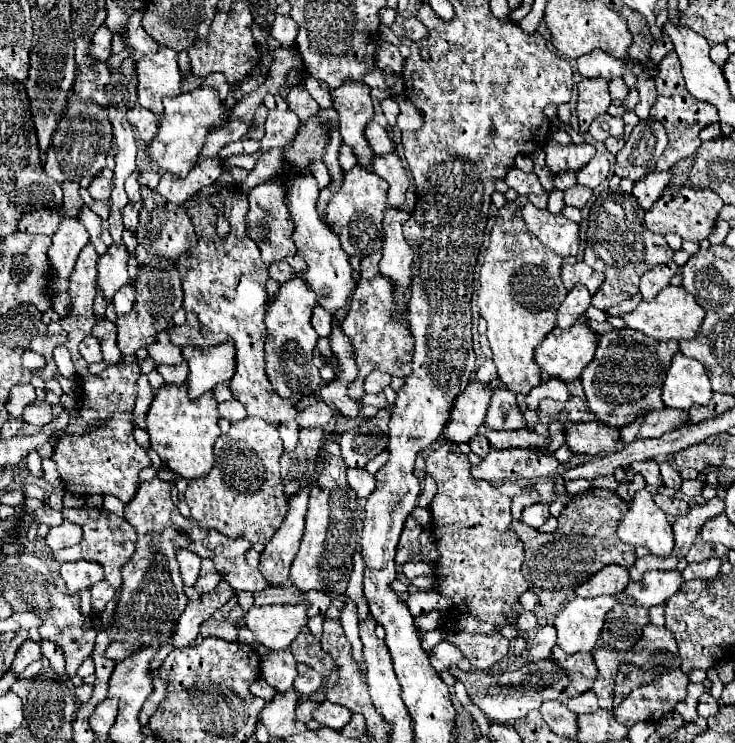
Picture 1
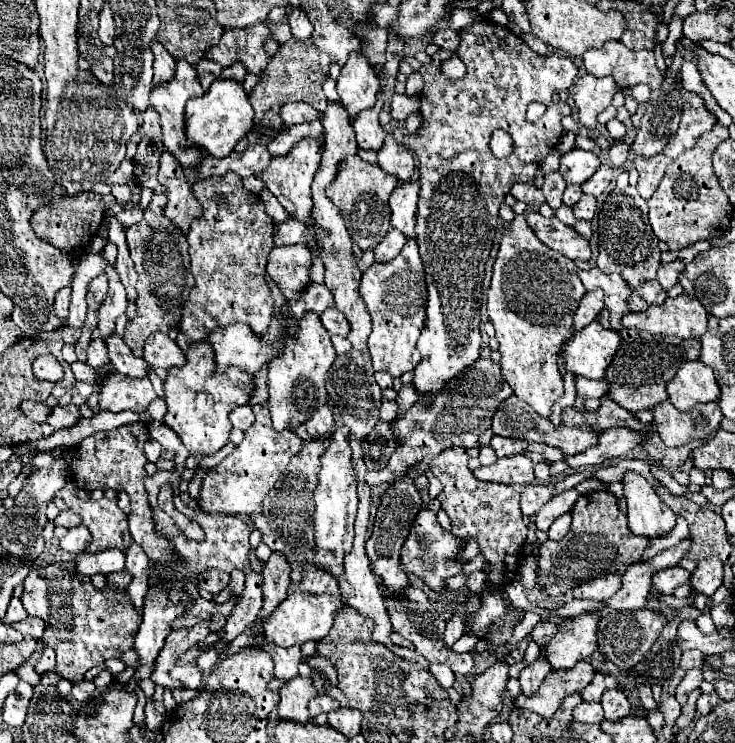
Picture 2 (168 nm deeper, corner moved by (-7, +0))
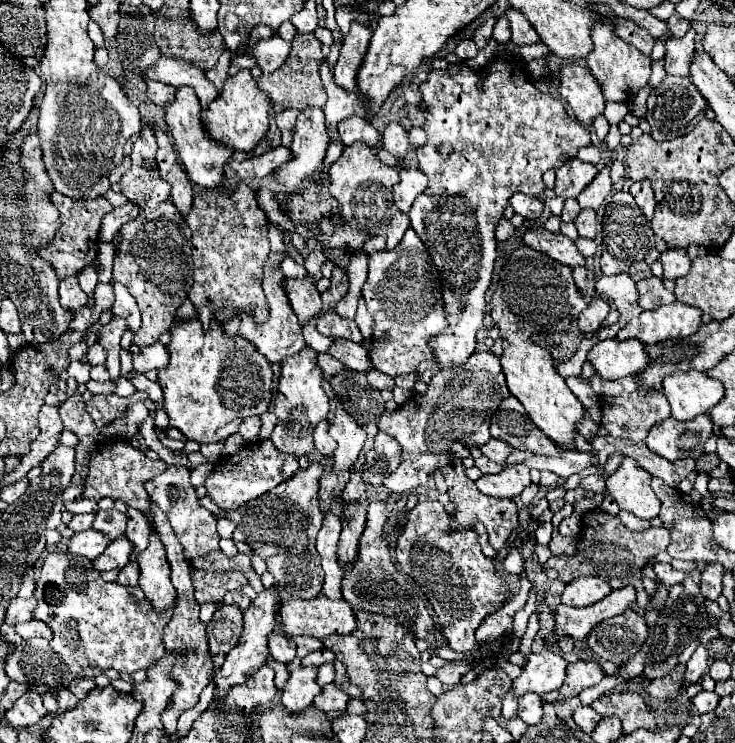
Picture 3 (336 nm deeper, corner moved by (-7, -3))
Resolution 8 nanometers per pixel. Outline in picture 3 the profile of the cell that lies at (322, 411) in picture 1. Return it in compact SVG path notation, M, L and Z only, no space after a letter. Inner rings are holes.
M322 421L316 429L314 429L314 443L316 443L316 451L324 457L332 457L336 451L336 441L330 437L328 433L328 421Z

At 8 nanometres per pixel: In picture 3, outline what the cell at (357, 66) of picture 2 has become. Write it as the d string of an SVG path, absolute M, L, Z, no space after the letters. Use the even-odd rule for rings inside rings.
M352 23L350 33L342 41L340 57L334 65L334 79L342 89L354 89L354 73L358 73L358 65L362 63L362 57L366 55L366 47L370 43L372 31L366 25Z

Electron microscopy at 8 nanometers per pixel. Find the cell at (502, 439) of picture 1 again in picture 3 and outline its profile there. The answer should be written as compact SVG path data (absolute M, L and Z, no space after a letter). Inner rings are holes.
M490 439L486 445L482 445L480 447L480 451L482 451L482 455L484 457L488 457L490 461L494 461L494 463L504 463L506 461L506 457L514 451L514 449L510 449L510 445L506 445L504 441L498 441L498 439Z

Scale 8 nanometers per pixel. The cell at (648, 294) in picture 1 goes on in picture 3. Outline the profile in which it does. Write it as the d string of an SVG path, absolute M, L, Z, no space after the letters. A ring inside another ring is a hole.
M668 249L660 255L664 265L664 279L678 279L690 271L690 259L686 249Z

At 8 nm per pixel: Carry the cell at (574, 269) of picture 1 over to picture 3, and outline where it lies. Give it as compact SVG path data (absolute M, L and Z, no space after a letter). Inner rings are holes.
M614 275L614 277L600 277L596 283L596 289L600 295L612 301L612 305L620 311L620 325L624 327L630 319L638 317L642 313L638 305L638 289L636 283L626 275Z

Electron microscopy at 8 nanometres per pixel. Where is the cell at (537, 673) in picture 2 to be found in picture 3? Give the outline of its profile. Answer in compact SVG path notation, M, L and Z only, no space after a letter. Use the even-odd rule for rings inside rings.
M534 693L520 697L518 699L518 717L528 725L540 723L542 721L542 699Z

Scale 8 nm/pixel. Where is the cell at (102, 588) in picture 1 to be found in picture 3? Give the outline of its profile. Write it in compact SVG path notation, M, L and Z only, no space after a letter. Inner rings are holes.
M130 561L130 563L118 573L118 583L122 583L122 585L138 585L138 575L140 575L138 563L136 563L136 561Z

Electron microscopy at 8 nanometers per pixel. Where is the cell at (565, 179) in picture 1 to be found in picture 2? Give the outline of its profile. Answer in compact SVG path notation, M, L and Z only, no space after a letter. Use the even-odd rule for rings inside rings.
M568 184L564 190L564 204L566 206L574 206L574 202L578 202L578 198L582 196L582 190L578 184Z

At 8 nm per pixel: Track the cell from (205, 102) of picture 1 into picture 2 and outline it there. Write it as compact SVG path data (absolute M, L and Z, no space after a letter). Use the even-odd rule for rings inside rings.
M214 80L208 92L200 98L192 98L186 104L186 140L190 146L200 148L208 156L224 158L228 156L238 140L252 130L254 110L248 102L248 96L240 82L234 80Z

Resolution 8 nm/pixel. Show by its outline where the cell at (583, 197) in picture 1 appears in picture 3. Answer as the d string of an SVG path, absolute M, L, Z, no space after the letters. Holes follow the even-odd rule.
M582 209L580 215L576 217L574 225L578 227L578 233L580 237L586 237L586 239L594 239L597 232L597 214L592 209Z

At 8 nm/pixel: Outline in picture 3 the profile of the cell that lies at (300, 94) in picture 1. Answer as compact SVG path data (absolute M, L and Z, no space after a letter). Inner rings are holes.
M286 109L282 113L276 115L276 125L282 131L282 145L290 147L292 145L292 129L294 129L294 121L296 121L298 111L296 109Z

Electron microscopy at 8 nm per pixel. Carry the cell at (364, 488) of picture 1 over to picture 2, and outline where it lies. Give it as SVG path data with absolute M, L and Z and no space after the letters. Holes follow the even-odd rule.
M480 358L474 362L474 366L468 366L458 378L454 378L454 382L450 382L450 386L446 386L446 390L442 390L442 394L438 394L432 404L422 398L404 414L402 420L392 424L392 430L400 440L400 448L392 454L385 468L366 474L368 486L391 483L404 470L414 468L422 460L432 458L450 446L478 446L480 434L490 428L492 416L496 414L500 402L508 396L512 396L512 388L504 380L500 366L492 360Z

